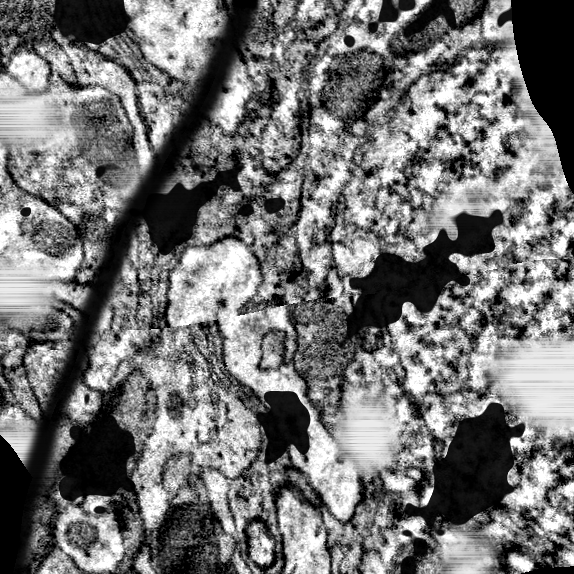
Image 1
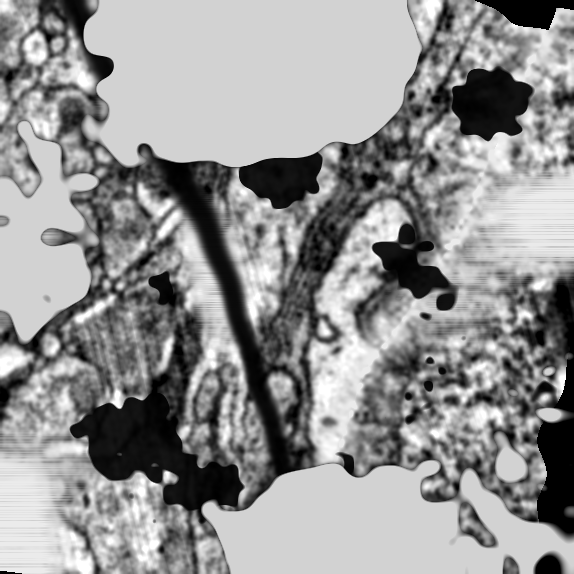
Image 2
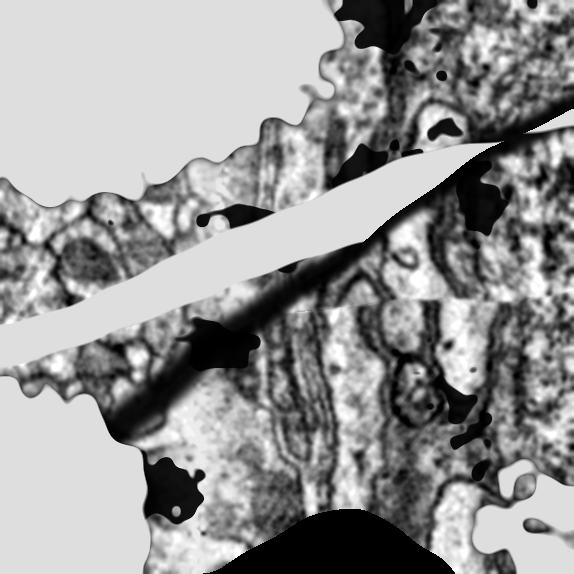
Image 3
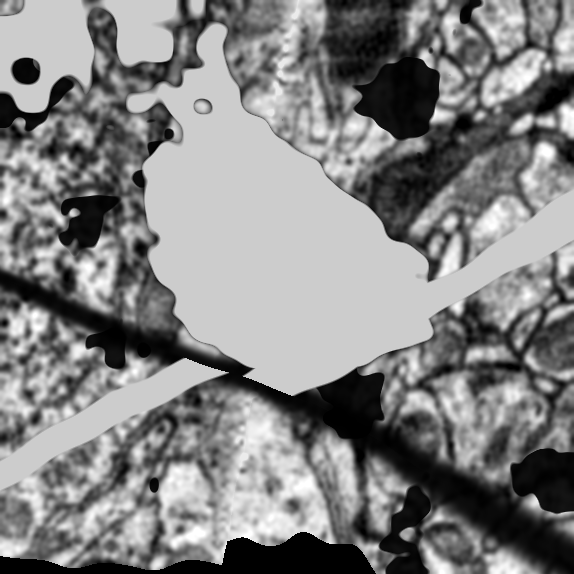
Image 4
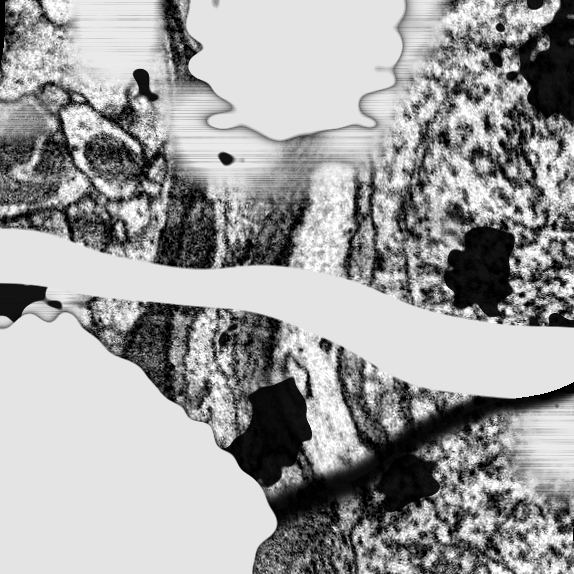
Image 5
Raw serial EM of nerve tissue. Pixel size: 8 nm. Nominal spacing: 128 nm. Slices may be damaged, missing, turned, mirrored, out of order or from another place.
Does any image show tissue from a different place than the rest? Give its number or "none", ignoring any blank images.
none

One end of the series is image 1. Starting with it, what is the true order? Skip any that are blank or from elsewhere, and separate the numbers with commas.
1, 4, 5, 2, 3

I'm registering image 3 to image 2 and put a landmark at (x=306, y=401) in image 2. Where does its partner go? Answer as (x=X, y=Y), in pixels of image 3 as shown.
(x=421, y=330)

